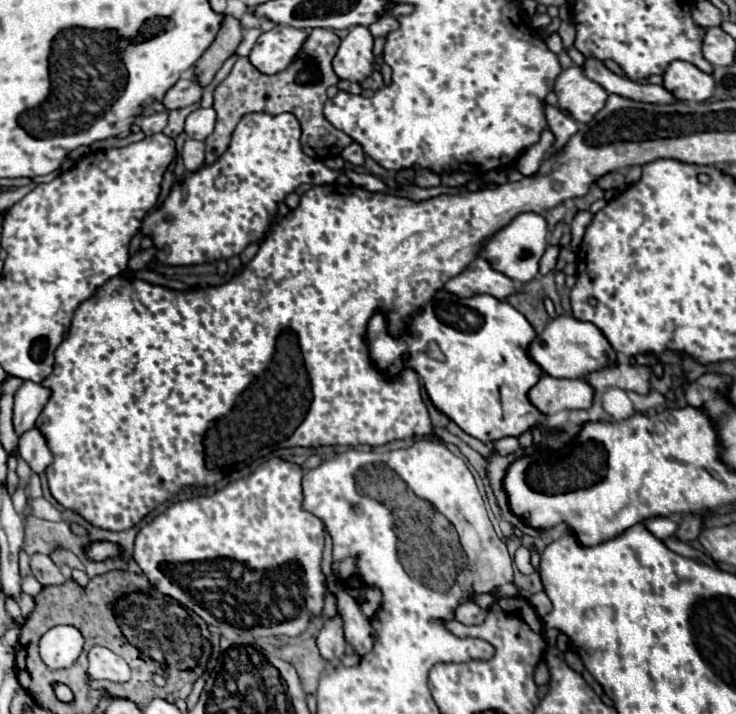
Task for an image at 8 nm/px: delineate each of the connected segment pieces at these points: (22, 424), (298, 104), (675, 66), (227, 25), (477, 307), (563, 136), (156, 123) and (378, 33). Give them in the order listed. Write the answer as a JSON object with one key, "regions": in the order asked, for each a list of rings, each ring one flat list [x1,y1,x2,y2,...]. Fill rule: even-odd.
{"regions":[[[26,381,14,397,14,431,20,437,22,433,30,431,36,425,36,419,46,405,50,391,38,383]],[[312,29,308,33,308,49,300,51,296,59,290,63,288,71,280,71,276,75,264,75,256,69,252,69,250,61,246,57,240,57,236,65,232,67,230,75,216,87,214,91,214,109,218,113,216,129,206,139,206,165,214,163,230,143,230,135,242,115,264,111,264,113,294,113,294,117,300,121,300,127,304,131,302,149,308,157,326,161,328,157,336,157,342,153,344,147,352,143,352,137,338,131,328,123,322,109,326,103,326,89,330,85,336,85,340,79,332,69,332,59,340,47,340,37,334,31,328,29]],[[672,61,664,73,664,87,680,101,706,101,714,93,714,77,688,61]],[[224,15,222,23,220,23,220,31,216,35,216,39,212,41,212,45,204,51,204,55,198,59,196,67,194,67,194,73,196,73,196,79,200,81,202,87,206,87,216,71,224,65,224,61,234,55,236,47,240,45,242,41,242,25,236,17,232,15]],[[438,291,434,299,410,319,408,333,404,333,402,337,388,335,386,317,382,313,376,313,368,323,368,347,378,369,386,375,396,375,402,367,412,367,414,371,418,371,432,403,442,413,446,413,462,431,486,445,502,437,520,437,524,431,546,423,544,413,538,411,528,399,528,391,538,383,542,375,542,369,528,355,528,345,534,339,536,329,526,321,526,317,518,313,510,303,498,301,492,295,474,295,468,299,460,299,446,291],[432,341,438,343,446,361,436,361,426,353]],[[546,105,544,111,546,111,548,129,550,129,550,131,554,133,554,137,556,137,556,141,554,141,554,145,552,145,552,153,554,153,554,151,564,149,564,145,570,141,570,137,578,131,578,125,576,125,576,121,574,121,568,113,560,111,558,107]],[[162,111,162,113,142,117,140,119,140,129,142,129,144,135,154,135,154,133,160,133,166,123,168,123,168,113]],[[380,17,380,21,372,23,368,29,372,31,374,37,386,37,388,33,396,31,400,27,400,23,394,17]]]}

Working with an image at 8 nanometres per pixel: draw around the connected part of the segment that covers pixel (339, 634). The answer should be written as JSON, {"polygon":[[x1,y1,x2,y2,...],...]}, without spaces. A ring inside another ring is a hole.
{"polygon":[[334,615,324,621,324,627,318,635,318,645,320,645,320,653,324,653,324,657,328,657,330,663,340,661,340,657,344,655,344,649,346,649,344,625,342,625,340,615]]}

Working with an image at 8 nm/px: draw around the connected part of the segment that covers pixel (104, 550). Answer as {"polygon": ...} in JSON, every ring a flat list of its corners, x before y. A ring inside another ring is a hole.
{"polygon":[[108,541,90,543,90,545,86,547,86,555,88,555,90,559,94,559,94,561,102,561,102,559,106,559,106,557,112,557,112,555,116,555,118,551,120,551,118,545,108,543]]}

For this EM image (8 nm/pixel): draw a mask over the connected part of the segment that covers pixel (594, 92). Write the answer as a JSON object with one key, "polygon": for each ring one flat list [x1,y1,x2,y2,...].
{"polygon":[[576,65,556,77,554,93,558,97,558,107,568,111,580,123,590,123,608,97,606,89,584,77,582,69]]}

